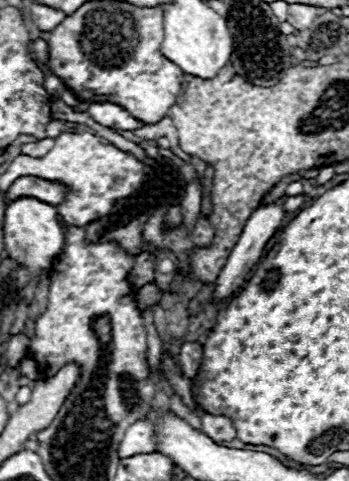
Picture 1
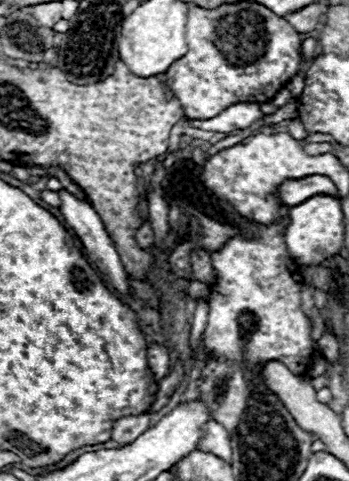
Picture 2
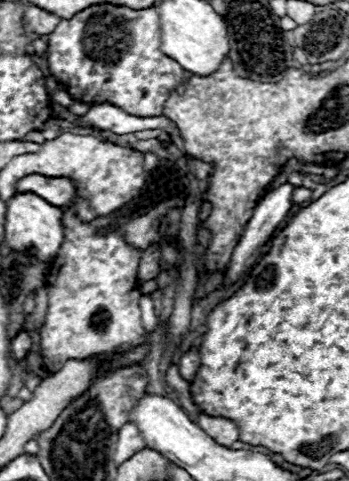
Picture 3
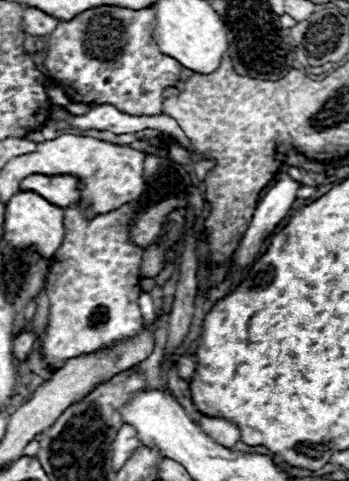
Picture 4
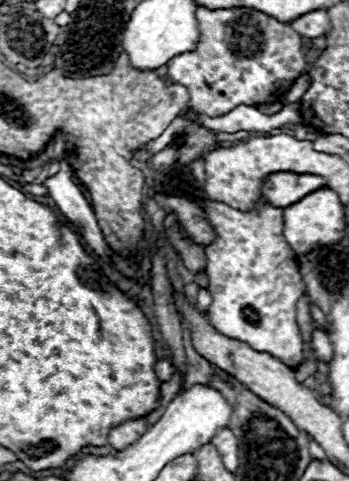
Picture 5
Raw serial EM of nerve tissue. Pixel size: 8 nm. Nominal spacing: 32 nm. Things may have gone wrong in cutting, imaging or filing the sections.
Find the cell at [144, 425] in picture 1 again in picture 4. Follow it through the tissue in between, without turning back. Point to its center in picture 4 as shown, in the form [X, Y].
[126, 442]

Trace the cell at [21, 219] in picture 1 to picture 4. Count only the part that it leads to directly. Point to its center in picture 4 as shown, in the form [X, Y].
[31, 223]

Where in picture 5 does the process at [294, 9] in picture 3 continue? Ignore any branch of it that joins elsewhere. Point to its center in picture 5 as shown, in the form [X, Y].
[48, 7]

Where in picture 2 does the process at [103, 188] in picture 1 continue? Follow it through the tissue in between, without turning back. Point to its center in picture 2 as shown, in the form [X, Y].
[247, 176]

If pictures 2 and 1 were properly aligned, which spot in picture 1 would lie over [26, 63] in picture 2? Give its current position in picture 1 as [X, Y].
[322, 63]

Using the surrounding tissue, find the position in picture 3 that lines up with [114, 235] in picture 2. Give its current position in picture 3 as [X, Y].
[234, 235]

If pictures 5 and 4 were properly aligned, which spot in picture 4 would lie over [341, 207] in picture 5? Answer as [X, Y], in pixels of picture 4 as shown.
[7, 207]

